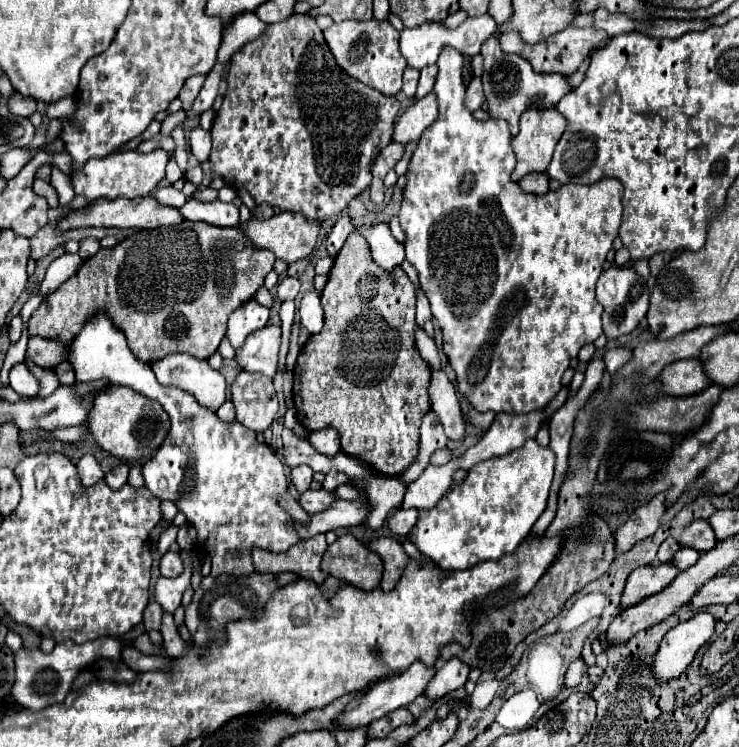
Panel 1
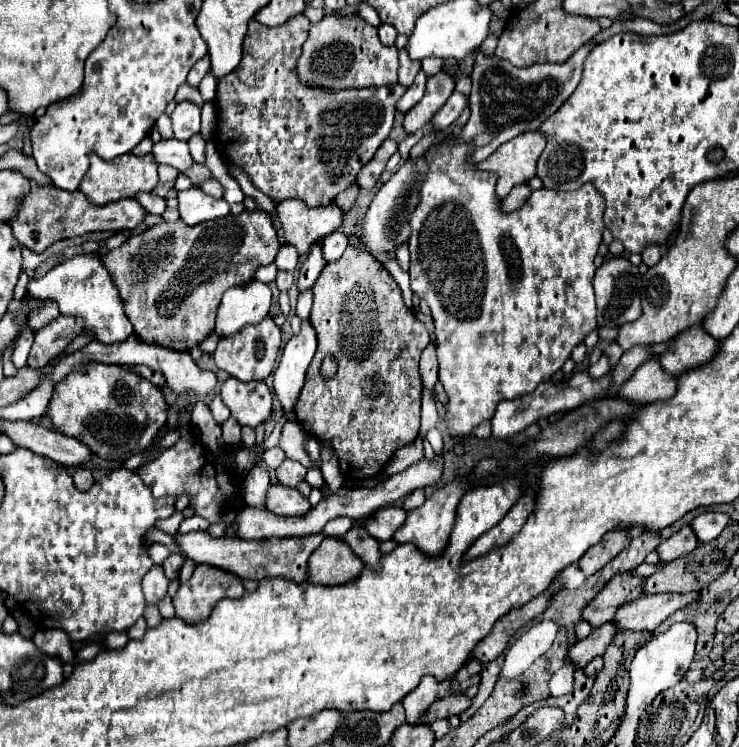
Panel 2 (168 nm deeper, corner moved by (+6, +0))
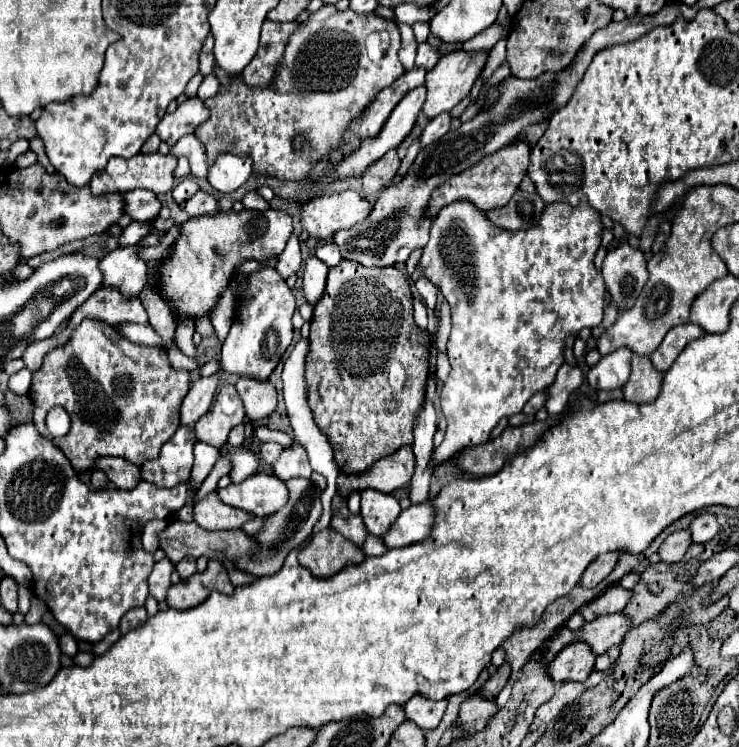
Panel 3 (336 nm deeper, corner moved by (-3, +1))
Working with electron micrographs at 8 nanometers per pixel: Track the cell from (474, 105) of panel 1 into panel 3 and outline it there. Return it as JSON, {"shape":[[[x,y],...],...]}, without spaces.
{"shape":[[[441,113],[439,117],[431,119],[429,125],[425,127],[423,135],[421,135],[421,147],[425,147],[425,145],[437,141],[439,137],[443,137],[445,133],[449,133],[449,129],[451,129],[451,121],[453,121],[453,117],[451,117],[449,113]]]}

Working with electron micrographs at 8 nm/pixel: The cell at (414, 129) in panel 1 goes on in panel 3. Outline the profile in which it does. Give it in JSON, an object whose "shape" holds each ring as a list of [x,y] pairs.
{"shape":[[[455,51],[439,59],[439,63],[427,71],[427,99],[423,105],[423,113],[427,119],[437,117],[443,111],[451,111],[473,87],[477,75],[485,67],[487,55],[475,55],[465,69],[461,69],[467,59],[465,51]]]}

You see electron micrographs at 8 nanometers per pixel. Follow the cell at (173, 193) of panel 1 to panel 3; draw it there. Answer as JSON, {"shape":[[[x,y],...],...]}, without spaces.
{"shape":[[[133,189],[131,193],[125,193],[123,197],[127,201],[127,215],[131,215],[139,223],[153,221],[163,207],[157,195],[147,189]]]}

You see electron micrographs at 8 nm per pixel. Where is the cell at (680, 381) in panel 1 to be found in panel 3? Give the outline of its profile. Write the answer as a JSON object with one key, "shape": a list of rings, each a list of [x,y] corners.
{"shape":[[[633,355],[631,377],[623,385],[625,401],[629,403],[651,403],[657,399],[663,387],[663,375],[653,367],[649,357]]]}

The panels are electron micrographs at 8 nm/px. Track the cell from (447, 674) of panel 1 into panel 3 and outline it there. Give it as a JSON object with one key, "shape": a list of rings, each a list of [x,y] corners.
{"shape":[[[415,695],[403,707],[405,707],[407,719],[411,719],[415,725],[419,725],[421,729],[427,731],[427,729],[435,729],[439,725],[439,721],[445,713],[445,707],[447,707],[447,699],[433,701],[423,695]]]}

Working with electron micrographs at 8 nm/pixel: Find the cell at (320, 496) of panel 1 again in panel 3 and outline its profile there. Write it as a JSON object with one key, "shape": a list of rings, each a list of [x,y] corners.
{"shape":[[[255,473],[251,481],[243,481],[243,485],[229,485],[217,491],[219,499],[231,507],[239,507],[243,511],[255,513],[257,517],[273,515],[289,501],[289,489],[275,475]]]}

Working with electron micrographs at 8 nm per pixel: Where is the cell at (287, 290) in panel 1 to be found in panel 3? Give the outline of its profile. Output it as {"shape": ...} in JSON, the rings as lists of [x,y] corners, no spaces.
{"shape":[[[293,233],[291,239],[287,241],[287,247],[285,251],[279,255],[279,261],[277,261],[277,267],[281,277],[291,277],[291,275],[297,275],[299,269],[301,269],[301,251],[299,251],[299,239],[298,236]]]}

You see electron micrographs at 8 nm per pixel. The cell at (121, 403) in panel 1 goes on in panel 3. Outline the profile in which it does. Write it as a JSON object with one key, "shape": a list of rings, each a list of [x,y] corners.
{"shape":[[[87,319],[71,335],[67,345],[47,353],[43,367],[33,373],[31,401],[35,405],[35,427],[45,435],[45,417],[53,407],[63,407],[71,417],[71,429],[67,435],[57,437],[53,443],[69,457],[75,471],[91,469],[91,461],[101,455],[123,457],[133,465],[159,457],[163,441],[167,441],[175,429],[179,429],[179,407],[189,391],[189,371],[173,371],[165,353],[155,347],[135,345],[129,339],[115,333],[115,329],[103,321]]]}

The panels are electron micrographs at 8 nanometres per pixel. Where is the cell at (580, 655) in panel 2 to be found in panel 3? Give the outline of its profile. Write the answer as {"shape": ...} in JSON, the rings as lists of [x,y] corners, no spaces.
{"shape":[[[573,641],[551,661],[551,675],[555,681],[585,681],[595,667],[595,659],[597,655],[587,643]]]}

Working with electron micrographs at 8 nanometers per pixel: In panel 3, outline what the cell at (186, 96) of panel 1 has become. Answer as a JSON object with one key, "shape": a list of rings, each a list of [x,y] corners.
{"shape":[[[209,35],[205,39],[203,49],[201,49],[201,69],[199,69],[199,73],[201,75],[209,75],[213,71],[213,67],[215,67],[215,59],[213,59],[213,37]]]}

